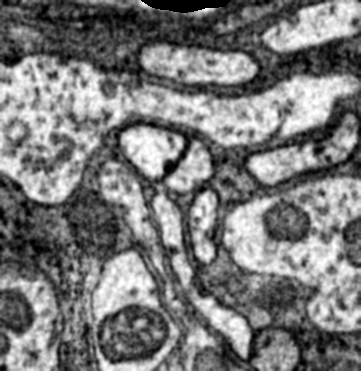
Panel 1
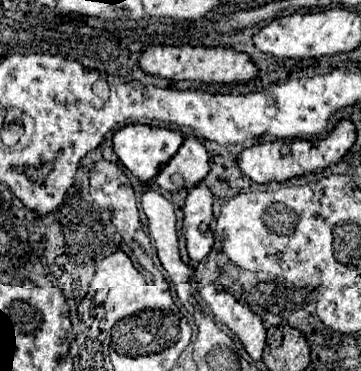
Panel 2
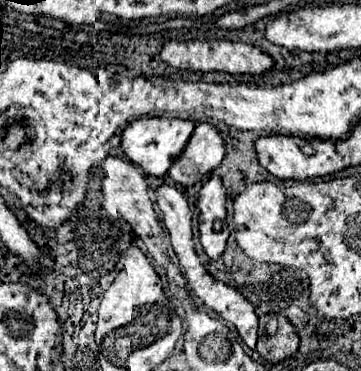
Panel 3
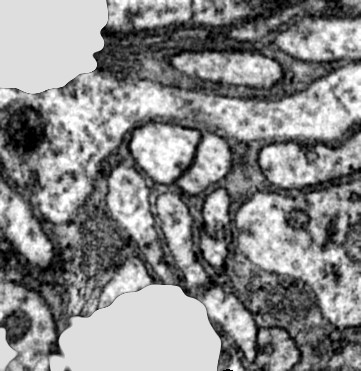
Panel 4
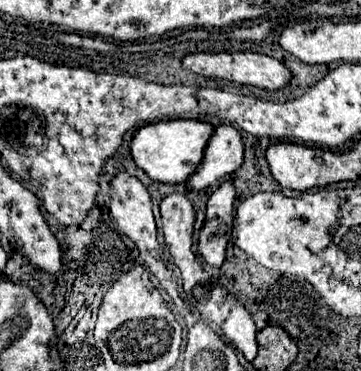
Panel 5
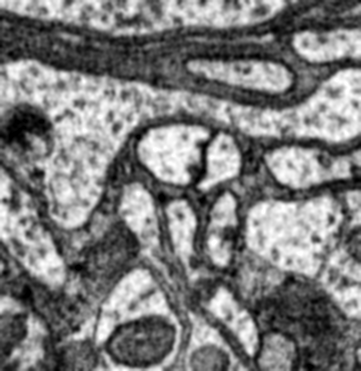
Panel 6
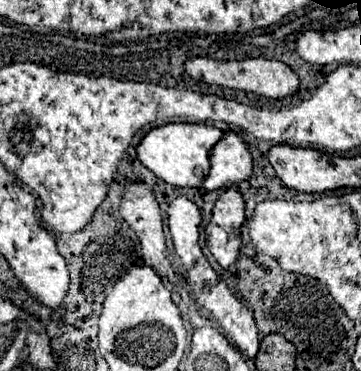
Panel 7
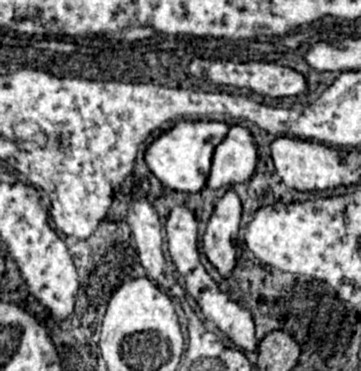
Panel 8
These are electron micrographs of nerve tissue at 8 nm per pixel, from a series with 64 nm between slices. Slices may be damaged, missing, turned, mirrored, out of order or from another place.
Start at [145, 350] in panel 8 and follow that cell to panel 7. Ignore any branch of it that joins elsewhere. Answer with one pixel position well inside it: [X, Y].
[142, 333]

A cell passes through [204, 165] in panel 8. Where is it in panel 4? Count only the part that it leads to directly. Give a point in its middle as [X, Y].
[164, 151]

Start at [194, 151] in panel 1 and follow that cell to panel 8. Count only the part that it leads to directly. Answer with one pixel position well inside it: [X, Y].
[234, 161]

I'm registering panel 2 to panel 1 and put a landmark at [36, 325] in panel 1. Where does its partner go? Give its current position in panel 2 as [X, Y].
[48, 328]

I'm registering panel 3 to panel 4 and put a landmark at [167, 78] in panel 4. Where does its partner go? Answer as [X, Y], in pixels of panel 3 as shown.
[166, 71]

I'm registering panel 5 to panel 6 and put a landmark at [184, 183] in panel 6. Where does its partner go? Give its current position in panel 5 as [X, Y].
[187, 179]

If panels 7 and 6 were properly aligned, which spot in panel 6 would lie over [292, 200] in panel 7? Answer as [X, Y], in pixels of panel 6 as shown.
[287, 200]

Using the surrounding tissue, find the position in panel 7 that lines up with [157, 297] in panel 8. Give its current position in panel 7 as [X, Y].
[161, 291]

